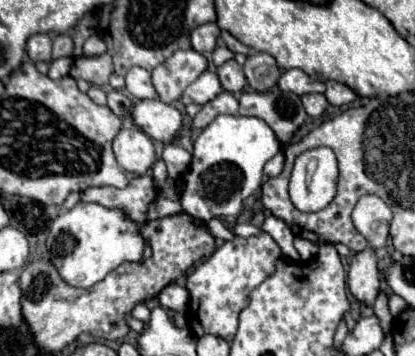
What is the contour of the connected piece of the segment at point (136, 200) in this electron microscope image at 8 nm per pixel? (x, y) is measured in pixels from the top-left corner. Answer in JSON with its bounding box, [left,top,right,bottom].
[81,174,157,222]

